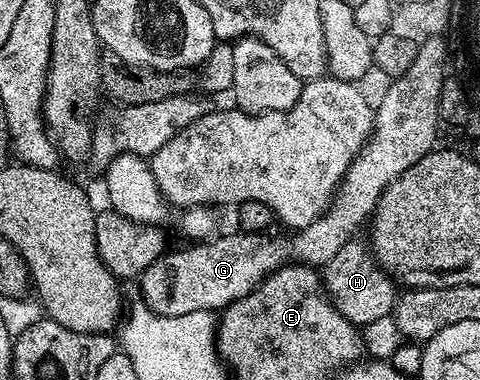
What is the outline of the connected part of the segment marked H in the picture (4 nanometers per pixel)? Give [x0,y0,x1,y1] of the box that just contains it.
[321,239,399,327]

